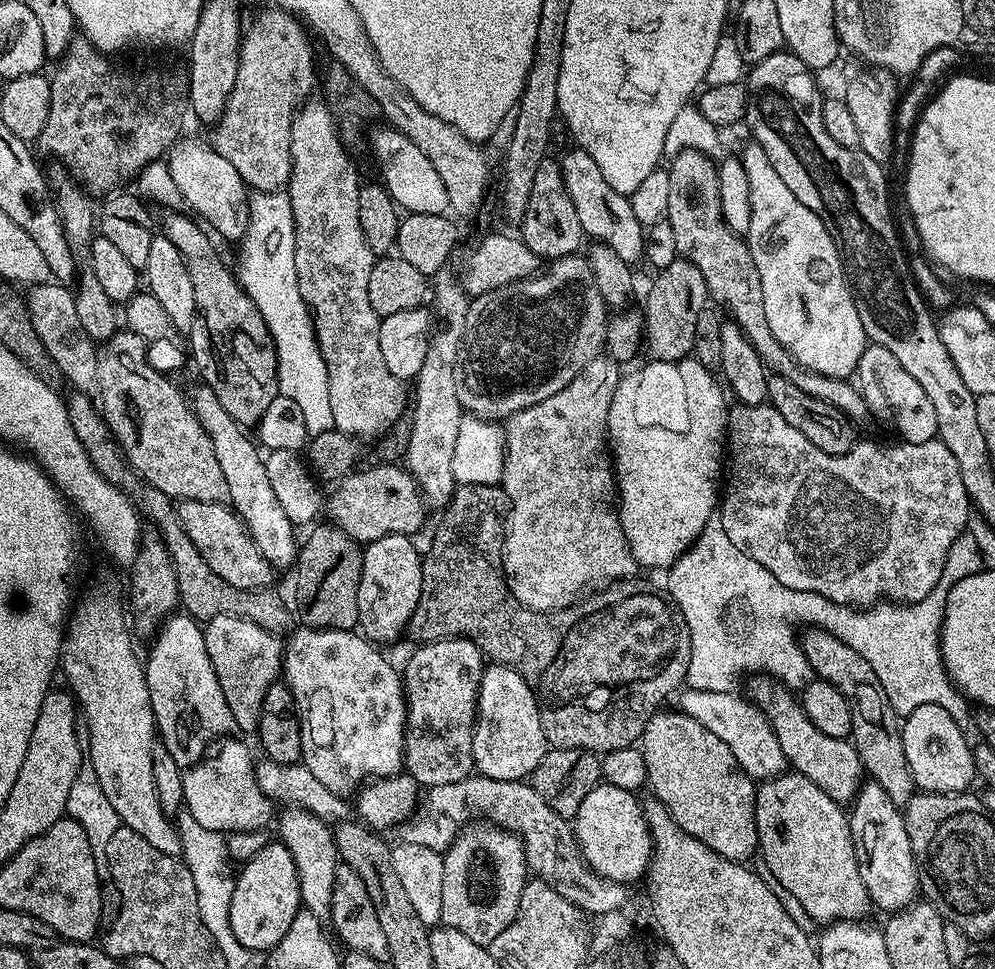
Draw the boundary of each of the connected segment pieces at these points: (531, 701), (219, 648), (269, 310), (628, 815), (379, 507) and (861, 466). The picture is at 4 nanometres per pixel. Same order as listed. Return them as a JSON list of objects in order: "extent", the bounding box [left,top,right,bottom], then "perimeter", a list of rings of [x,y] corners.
[{"extent":[472,663,549,780],"perimeter":[[[489,663],[482,674],[476,699],[476,725],[472,739],[475,771],[495,780],[524,780],[535,772],[549,748],[532,687],[506,665]]]},{"extent":[203,614,286,734],"perimeter":[[[230,614],[207,621],[203,630],[210,666],[214,666],[214,674],[218,674],[218,686],[222,686],[222,694],[226,694],[226,706],[230,706],[230,714],[234,714],[236,727],[244,734],[255,733],[262,714],[262,698],[266,698],[266,690],[282,676],[286,648],[281,637],[246,618]]]},{"extent":[238,191,334,437],"perimeter":[[[283,191],[256,192],[248,201],[248,229],[239,241],[240,268],[238,279],[244,293],[258,306],[258,314],[266,322],[276,347],[276,366],[280,369],[280,395],[290,398],[302,410],[309,437],[326,434],[334,429],[334,413],[330,406],[330,386],[326,362],[316,368],[316,340],[292,340],[296,328],[311,328],[312,318],[307,304],[299,294],[293,295],[292,308],[284,309],[280,292],[292,292],[298,286],[294,270],[296,227],[290,198]]]},{"extent":[574,783,652,885],"perimeter":[[[599,783],[582,798],[582,806],[578,806],[574,817],[574,831],[576,841],[580,847],[580,853],[598,875],[613,880],[619,884],[635,885],[635,880],[643,881],[648,871],[648,864],[652,860],[652,835],[648,829],[648,823],[644,821],[643,807],[638,803],[636,792],[627,792],[618,786],[610,786]]]},{"extent":[326,464,426,546],"perimeter":[[[395,464],[371,466],[365,472],[353,470],[343,476],[336,488],[326,496],[326,516],[338,530],[363,546],[390,534],[412,536],[424,524],[426,501],[420,495],[416,479],[409,474],[407,467]]]},{"extent":[718,402,970,606],"perimeter":[[[767,402],[762,404],[733,403],[728,409],[728,427],[726,429],[726,479],[722,484],[722,499],[718,504],[718,514],[722,518],[722,527],[726,529],[726,535],[730,538],[730,542],[734,542],[734,546],[738,546],[738,550],[750,554],[750,558],[754,558],[754,562],[766,566],[766,570],[770,570],[770,574],[774,574],[774,578],[778,578],[778,582],[782,582],[782,586],[790,586],[790,590],[806,590],[814,594],[822,594],[839,604],[851,604],[853,606],[872,606],[881,598],[888,602],[903,602],[906,604],[913,604],[922,598],[926,598],[926,594],[930,594],[936,583],[942,578],[942,570],[946,566],[946,558],[950,554],[954,542],[959,536],[965,535],[966,529],[969,527],[970,515],[968,516],[968,510],[970,511],[970,501],[966,494],[966,486],[962,486],[962,474],[958,470],[958,461],[955,460],[954,454],[950,454],[950,450],[946,450],[946,446],[940,439],[918,442],[917,444],[895,443],[888,444],[883,448],[880,444],[860,444],[860,442],[856,442],[853,443],[852,449],[846,454],[831,456],[822,450],[818,450],[818,446],[814,446],[814,442],[810,442],[810,438],[806,438],[806,434],[794,430],[794,426],[790,426],[790,422],[786,422],[786,418],[782,418],[782,414],[778,414],[778,410],[774,410],[771,404]]]}]

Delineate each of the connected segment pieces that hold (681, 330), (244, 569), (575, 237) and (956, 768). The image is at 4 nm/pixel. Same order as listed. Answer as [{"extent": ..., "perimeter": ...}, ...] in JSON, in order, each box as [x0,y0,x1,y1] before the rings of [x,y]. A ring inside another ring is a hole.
[{"extent":[642,258,709,362],"perimeter":[[[677,258],[670,266],[655,273],[656,281],[648,288],[648,301],[642,307],[643,347],[652,360],[676,362],[692,356],[698,326],[698,314],[709,307],[706,280],[690,261]]]},{"extent":[175,500,274,590],"perimeter":[[[182,500],[175,505],[175,509],[182,530],[186,530],[190,542],[194,542],[198,554],[202,554],[206,566],[210,566],[210,570],[214,570],[218,578],[242,590],[266,588],[273,583],[271,581],[274,575],[272,564],[257,550],[240,515],[232,511],[227,503]]]},{"extent":[519,158,585,262],"perimeter":[[[546,158],[538,166],[534,173],[534,187],[530,189],[530,202],[526,202],[526,214],[519,221],[519,239],[524,245],[539,256],[541,261],[551,262],[560,260],[563,256],[571,256],[579,253],[580,239],[585,239],[585,233],[578,222],[577,211],[570,200],[566,186],[563,184],[563,176],[560,173],[560,165],[552,158]]]},{"extent":[900,706,977,792],"perimeter":[[[918,706],[909,716],[903,717],[900,729],[902,748],[906,754],[906,766],[913,776],[915,787],[920,792],[968,792],[972,783],[977,783],[976,763],[972,753],[973,745],[958,730],[958,722],[950,718],[950,713],[942,710],[942,706]]]}]

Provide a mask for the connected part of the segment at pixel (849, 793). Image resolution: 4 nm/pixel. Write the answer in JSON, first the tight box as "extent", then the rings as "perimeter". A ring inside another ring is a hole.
{"extent":[750,674,866,805],"perimeter":[[[767,674],[753,680],[756,681],[752,684],[750,700],[763,712],[774,734],[778,734],[778,746],[782,746],[785,761],[800,775],[810,778],[810,782],[814,782],[814,786],[818,786],[818,790],[822,790],[822,794],[829,796],[835,804],[851,805],[866,776],[851,739],[830,738],[830,734],[822,734],[822,730],[818,730],[818,726],[806,718],[793,689],[785,688],[783,683]]]}

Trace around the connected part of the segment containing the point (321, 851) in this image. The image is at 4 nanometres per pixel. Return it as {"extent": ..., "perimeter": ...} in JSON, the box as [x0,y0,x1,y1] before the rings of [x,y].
{"extent":[278,807,338,922],"perimeter":[[[285,807],[281,812],[284,813],[281,816],[279,813],[278,816],[278,824],[280,820],[278,840],[279,843],[286,846],[286,850],[290,850],[290,858],[294,858],[294,866],[298,870],[300,903],[310,914],[314,914],[314,918],[318,918],[321,922],[331,921],[330,902],[334,898],[334,878],[338,867],[338,853],[333,829],[325,821],[320,820],[314,814],[310,814],[304,808]]]}

